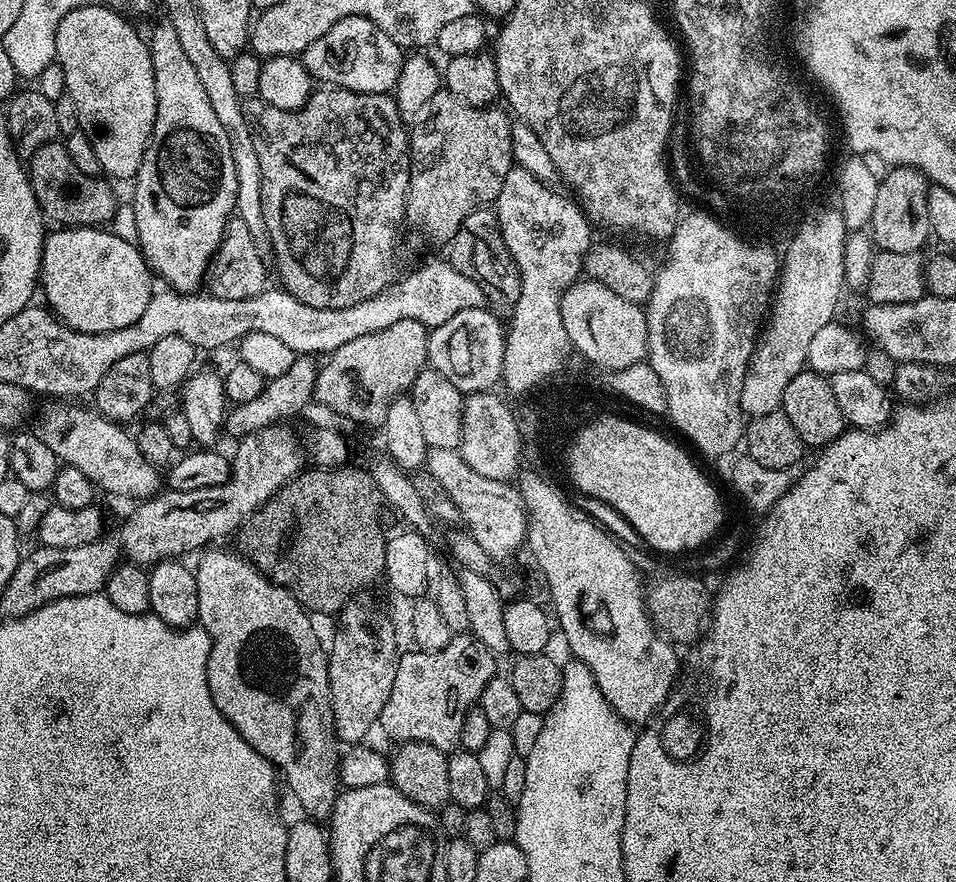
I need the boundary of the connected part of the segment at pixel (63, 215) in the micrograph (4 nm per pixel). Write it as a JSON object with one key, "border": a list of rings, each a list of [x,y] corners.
{"border":[[[53,142],[38,146],[26,164],[28,181],[32,184],[34,194],[40,203],[45,221],[56,226],[73,228],[90,228],[107,225],[116,217],[118,199],[113,185],[99,184],[99,179],[82,174],[74,162],[70,162],[70,154],[66,154],[63,143]]]}

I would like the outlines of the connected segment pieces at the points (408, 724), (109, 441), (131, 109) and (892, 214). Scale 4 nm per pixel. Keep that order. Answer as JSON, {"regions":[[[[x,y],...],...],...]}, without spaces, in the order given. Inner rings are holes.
{"regions":[[[[471,634],[453,635],[442,650],[411,650],[399,657],[394,674],[394,690],[382,706],[379,727],[395,742],[429,744],[445,754],[460,748],[464,716],[477,707],[480,695],[497,675],[497,657]]],[[[48,402],[44,408],[44,413],[40,416],[40,421],[34,425],[34,431],[38,438],[42,438],[42,442],[46,442],[46,446],[50,446],[50,450],[54,450],[56,459],[61,465],[69,464],[78,470],[82,470],[82,474],[86,474],[86,478],[90,478],[90,482],[95,484],[101,493],[113,492],[116,496],[136,496],[135,498],[147,498],[156,495],[162,484],[162,476],[158,473],[157,465],[152,464],[142,454],[142,450],[136,445],[133,433],[127,427],[115,424],[113,420],[105,420],[99,412],[91,407],[83,408],[80,402]]],[[[90,2],[78,10],[70,10],[70,14],[58,22],[55,63],[60,64],[65,75],[66,95],[74,98],[80,128],[90,138],[94,154],[98,154],[101,173],[105,177],[113,176],[108,177],[113,181],[131,181],[138,166],[142,166],[156,121],[156,83],[147,39],[140,37],[114,9]]],[[[916,168],[887,169],[878,186],[878,196],[874,201],[874,212],[870,225],[873,245],[879,251],[906,254],[920,252],[923,244],[932,236],[929,211],[927,210],[927,192],[930,182]]]]}

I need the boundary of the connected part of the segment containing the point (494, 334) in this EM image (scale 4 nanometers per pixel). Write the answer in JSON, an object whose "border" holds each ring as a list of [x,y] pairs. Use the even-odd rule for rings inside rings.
{"border":[[[487,307],[458,310],[454,318],[442,322],[428,334],[427,367],[438,370],[465,394],[491,392],[504,374],[505,325]]]}

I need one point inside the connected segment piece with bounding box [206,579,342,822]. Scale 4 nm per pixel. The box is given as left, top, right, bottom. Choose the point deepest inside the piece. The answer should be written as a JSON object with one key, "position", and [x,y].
{"position":[281,703]}

